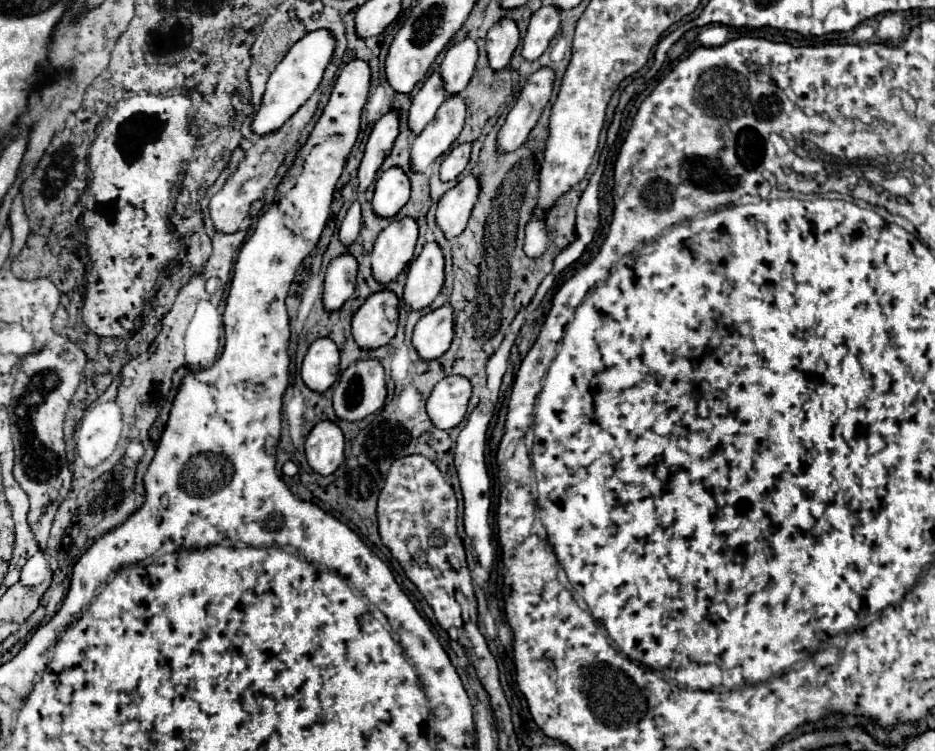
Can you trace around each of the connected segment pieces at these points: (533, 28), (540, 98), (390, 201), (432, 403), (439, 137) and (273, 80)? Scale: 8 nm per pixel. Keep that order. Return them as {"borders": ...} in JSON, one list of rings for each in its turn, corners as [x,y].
{"borders":[[[[552,4],[538,8],[538,12],[534,12],[530,18],[528,32],[522,42],[524,60],[532,62],[540,58],[540,54],[548,48],[552,38],[558,34],[558,28],[560,28],[560,10]]],[[[544,66],[538,68],[530,78],[526,80],[518,102],[506,116],[506,122],[502,130],[498,132],[498,146],[504,152],[512,152],[518,146],[522,146],[538,122],[538,116],[542,114],[544,106],[552,98],[552,88],[554,88],[556,74],[552,68]]],[[[398,166],[382,172],[376,182],[372,206],[378,216],[396,216],[410,198],[410,178]]],[[[464,376],[442,378],[434,386],[426,404],[428,416],[434,422],[434,426],[442,430],[458,426],[466,414],[470,394],[472,394],[472,384]]],[[[448,96],[442,106],[438,108],[436,116],[426,124],[426,128],[414,136],[412,148],[410,148],[410,164],[412,170],[424,172],[430,168],[430,164],[442,156],[452,142],[460,136],[466,116],[466,102],[458,96]]],[[[320,28],[314,32],[308,32],[306,36],[302,36],[284,56],[284,60],[276,66],[276,70],[270,74],[270,80],[266,84],[266,92],[262,98],[262,106],[252,122],[252,130],[258,134],[268,134],[276,128],[280,128],[318,88],[322,74],[328,66],[328,62],[332,60],[336,48],[336,38],[330,30]]]]}

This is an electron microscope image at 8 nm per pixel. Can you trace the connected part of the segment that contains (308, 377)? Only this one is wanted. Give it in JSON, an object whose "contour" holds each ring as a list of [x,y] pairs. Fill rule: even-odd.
{"contour":[[[318,338],[308,348],[308,354],[302,362],[302,380],[310,390],[326,392],[338,380],[340,352],[334,340]]]}

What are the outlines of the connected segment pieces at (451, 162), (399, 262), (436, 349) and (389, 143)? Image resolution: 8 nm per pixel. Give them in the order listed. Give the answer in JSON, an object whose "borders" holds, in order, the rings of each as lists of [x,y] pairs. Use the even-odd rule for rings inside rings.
{"borders":[[[[458,144],[456,148],[452,148],[440,166],[440,178],[442,180],[458,178],[458,174],[466,168],[470,160],[470,150],[472,150],[472,144]]],[[[410,216],[390,222],[374,242],[372,274],[378,282],[388,284],[412,260],[418,238],[418,222]]],[[[446,302],[418,320],[412,344],[416,346],[420,358],[434,360],[450,348],[452,336],[454,336],[454,310],[450,308],[450,302]]],[[[398,108],[388,110],[374,124],[366,150],[364,150],[360,170],[358,170],[360,190],[366,190],[374,182],[378,168],[382,166],[384,158],[390,154],[390,150],[398,138],[398,128],[400,128],[400,110]]]]}

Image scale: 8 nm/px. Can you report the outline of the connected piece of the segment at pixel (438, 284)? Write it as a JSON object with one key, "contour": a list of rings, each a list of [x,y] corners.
{"contour":[[[426,242],[420,256],[410,262],[404,300],[414,310],[432,304],[444,284],[444,254],[438,242]]]}

